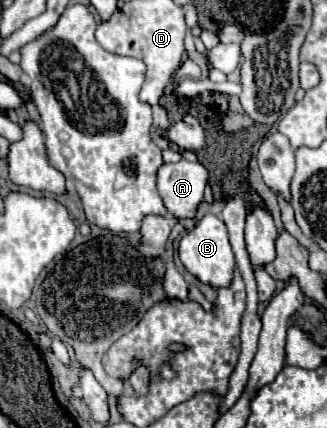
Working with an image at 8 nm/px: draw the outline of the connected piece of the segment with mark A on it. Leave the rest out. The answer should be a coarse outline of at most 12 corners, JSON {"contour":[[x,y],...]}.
{"contour":[[164,163],[158,193],[176,219],[194,219],[208,171]]}

